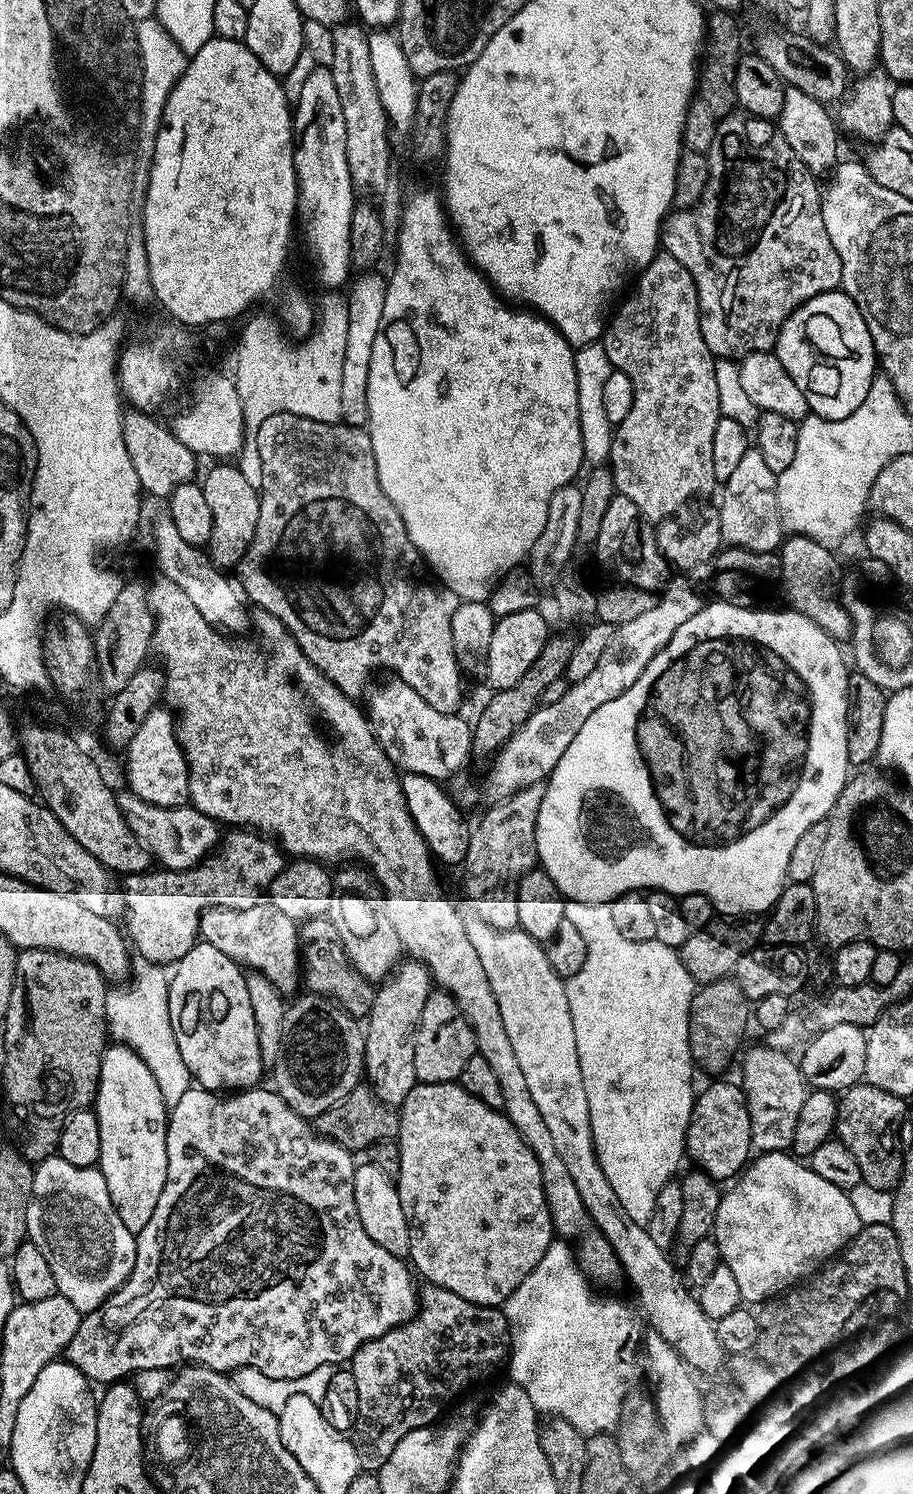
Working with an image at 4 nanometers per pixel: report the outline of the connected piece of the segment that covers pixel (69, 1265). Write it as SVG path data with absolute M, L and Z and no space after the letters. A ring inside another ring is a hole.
M59 1154L39 1161L26 1222L27 1239L50 1262L57 1293L70 1298L81 1314L93 1312L113 1296L134 1268L136 1236L122 1226L99 1167L70 1166Z

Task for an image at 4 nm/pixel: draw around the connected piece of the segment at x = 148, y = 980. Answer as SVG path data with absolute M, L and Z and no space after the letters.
M136 958L131 961L130 975L123 982L117 983L115 986L109 987L108 997L106 998L106 1019L108 1020L108 1035L115 1043L124 1044L127 1048L133 1048L134 1051L142 1058L142 1062L146 1062L146 1066L150 1066L150 1074L154 1074L154 1082L158 1082L158 1090L162 1090L162 1098L165 1104L171 1106L178 1102L178 1098L182 1098L182 1094L186 1094L188 1088L193 1087L194 1081L190 1070L186 1066L186 1062L182 1062L182 1054L178 1050L178 1038L174 1038L174 1026L170 1022L170 1006L168 1005L168 981L169 973L163 964L152 964L146 959Z

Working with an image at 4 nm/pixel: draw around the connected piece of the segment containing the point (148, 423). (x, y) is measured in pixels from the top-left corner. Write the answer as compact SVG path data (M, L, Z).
M139 410L124 412L122 434L126 442L126 450L130 454L130 462L134 462L134 470L138 473L138 482L145 493L167 498L178 486L189 483L196 472L198 457L196 453L186 450L182 442L172 433L171 427L156 421L155 415Z

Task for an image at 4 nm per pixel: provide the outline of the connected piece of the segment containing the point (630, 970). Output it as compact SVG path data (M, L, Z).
M565 900L564 902L564 919L574 922L575 928L582 934L582 939L586 942L586 958L581 969L576 974L566 980L564 989L566 990L566 998L570 1002L570 1018L574 1022L574 1042L578 1046L578 1066L582 1066L582 1078L586 1082L586 1102L590 1106L590 1130L594 1138L594 1150L598 1162L602 1166L602 1174L606 1174L606 1178L610 1178L610 1186L614 1186L614 1194L618 1194L618 1202L622 1202L622 1206L626 1206L626 1214L630 1214L630 1218L634 1218L634 1222L647 1225L650 1214L654 1210L654 1198L658 1196L658 1190L662 1188L665 1181L673 1179L677 1175L676 1167L680 1164L680 1159L685 1159L686 1149L684 1147L684 1135L688 1132L688 1123L692 1117L692 1102L694 1099L694 1088L692 1092L692 1068L694 1069L694 1061L692 1051L688 1045L688 1015L690 1014L690 1006L692 1005L692 996L696 993L697 983L693 980L690 970L686 970L686 966L682 966L682 958L679 951L670 946L666 946L657 940L647 940L646 942L630 942L630 938L625 938L614 926L610 915L610 906L608 904L591 904L590 902L574 902L573 900Z

